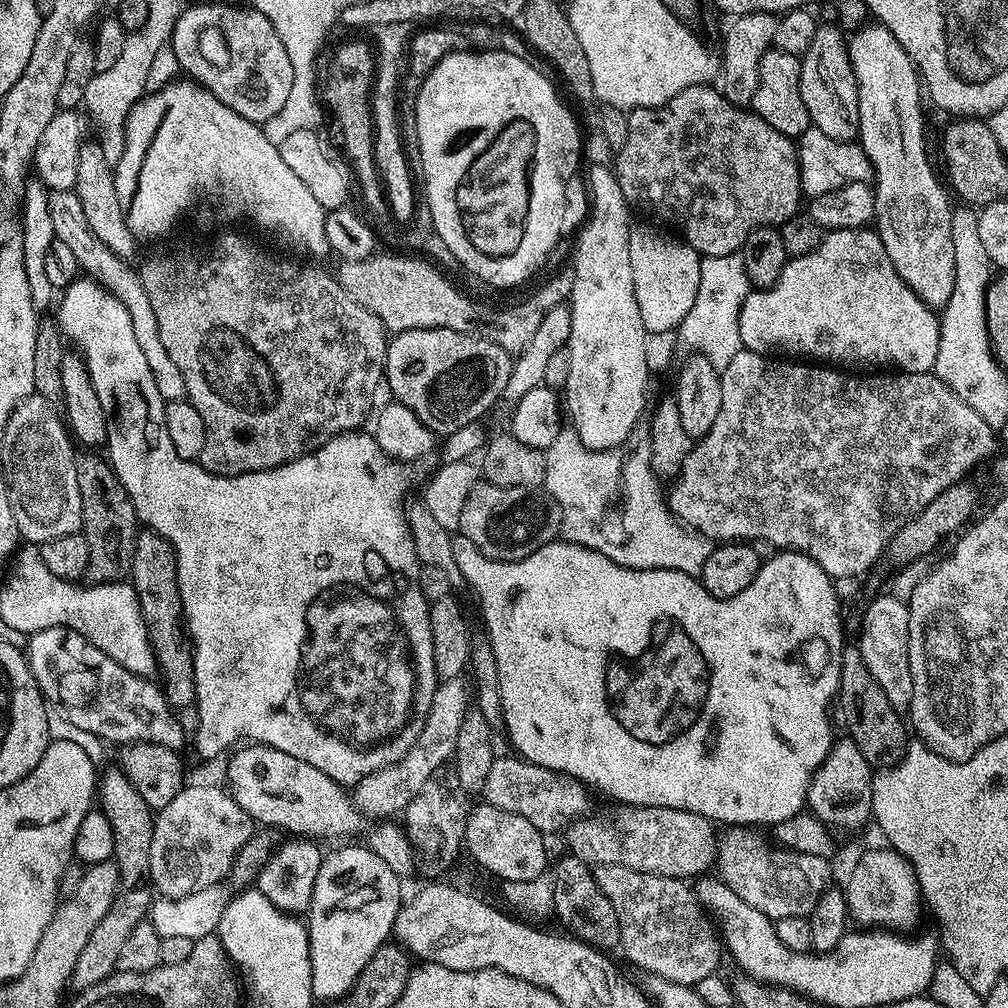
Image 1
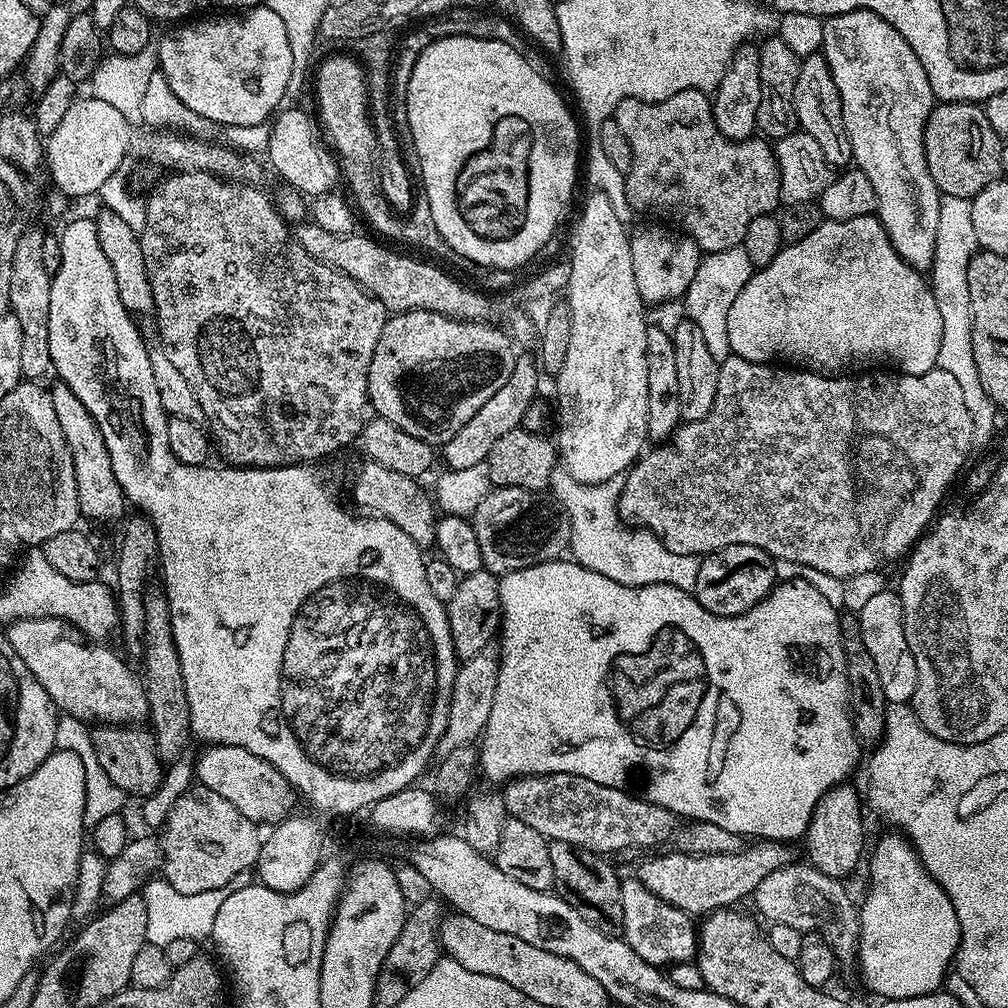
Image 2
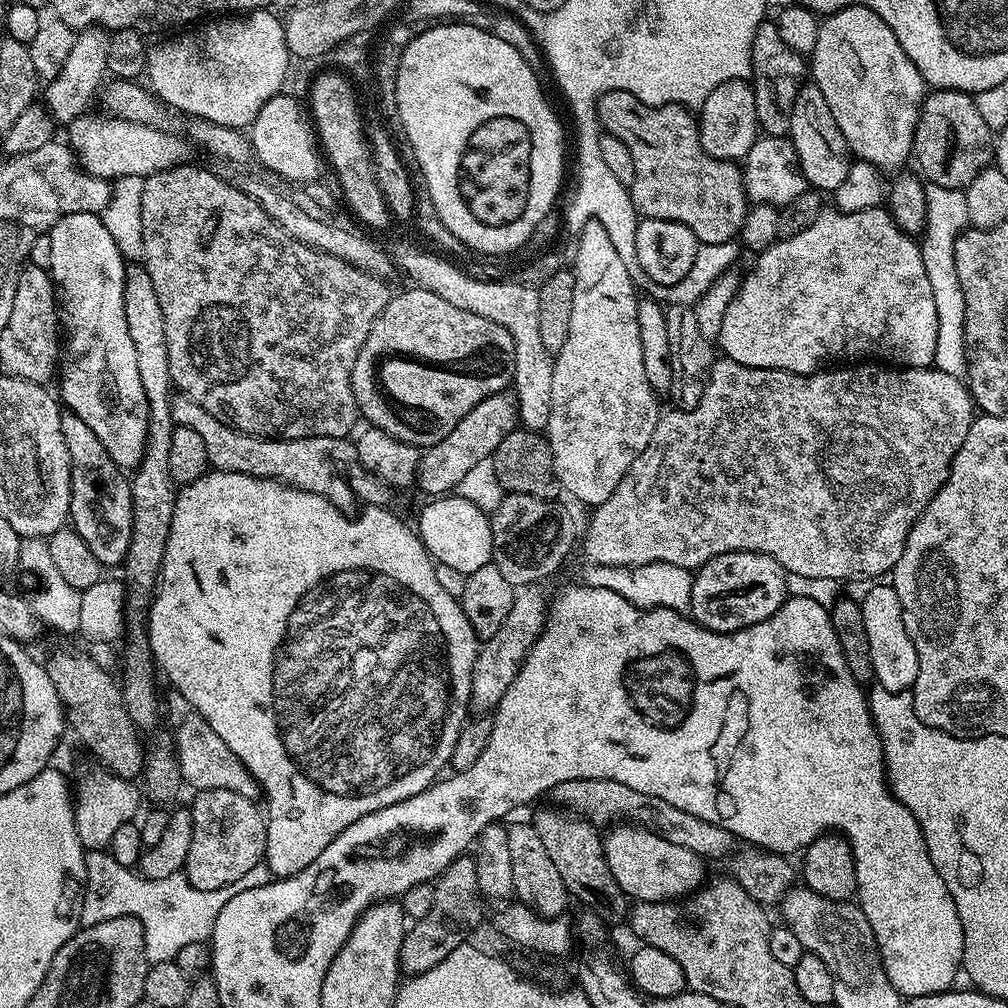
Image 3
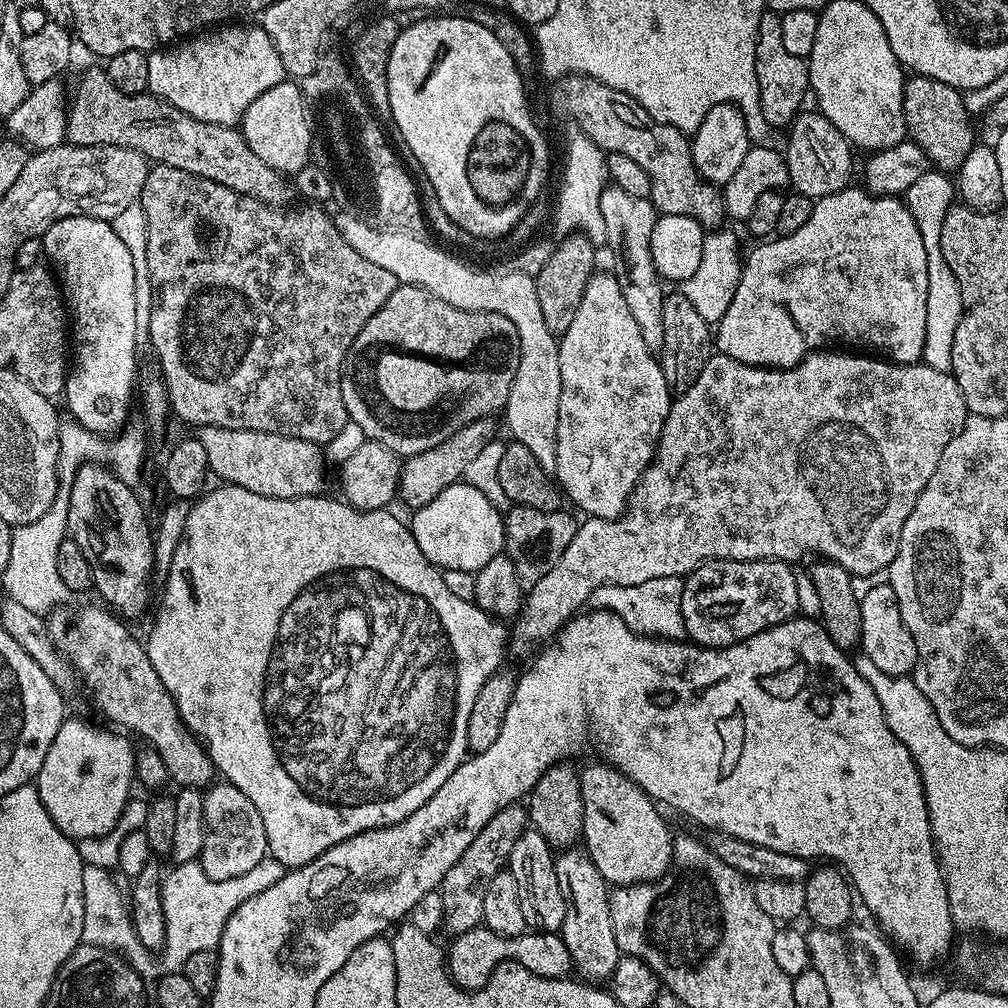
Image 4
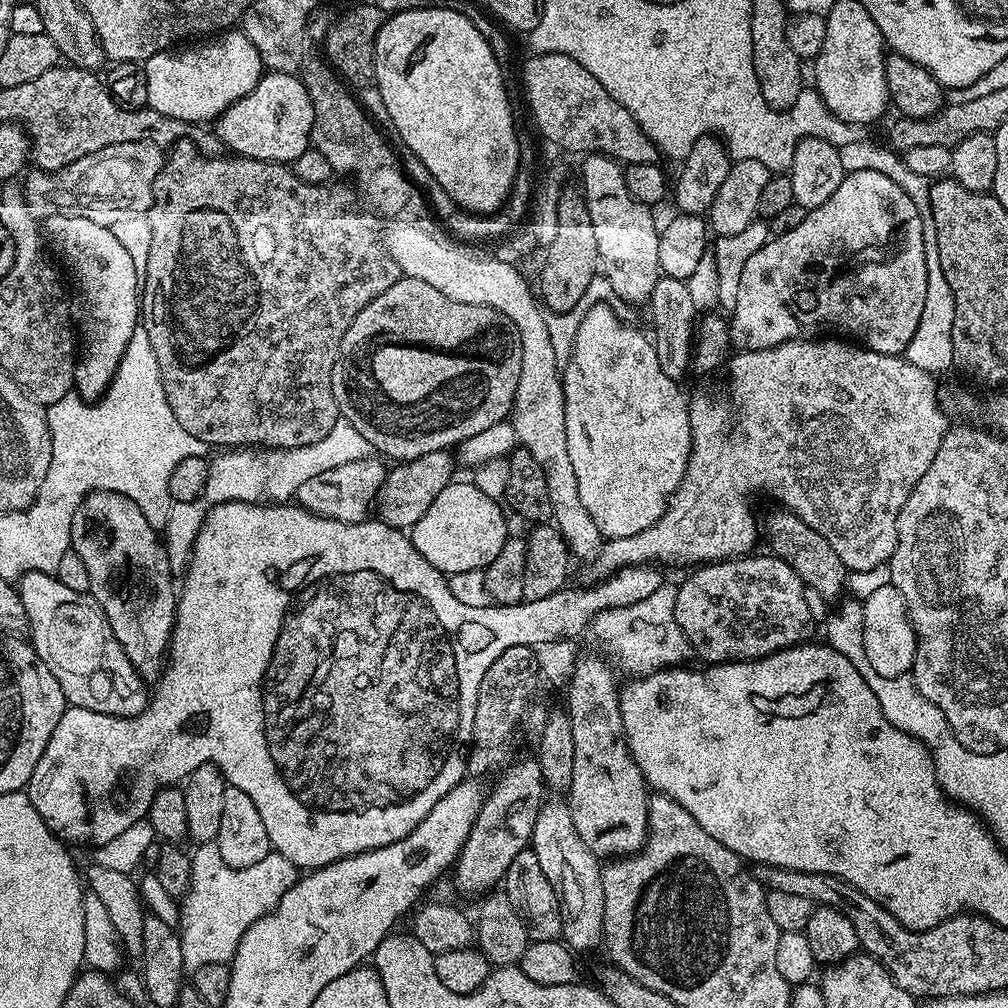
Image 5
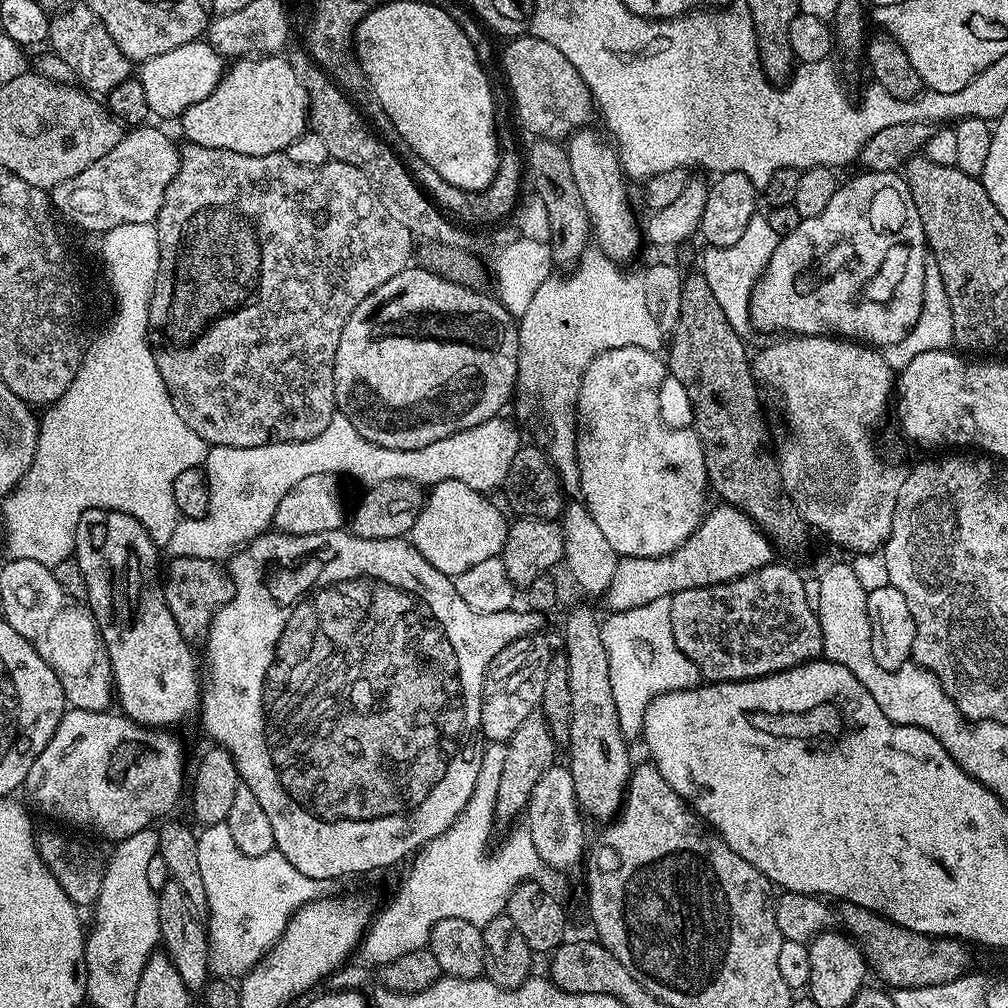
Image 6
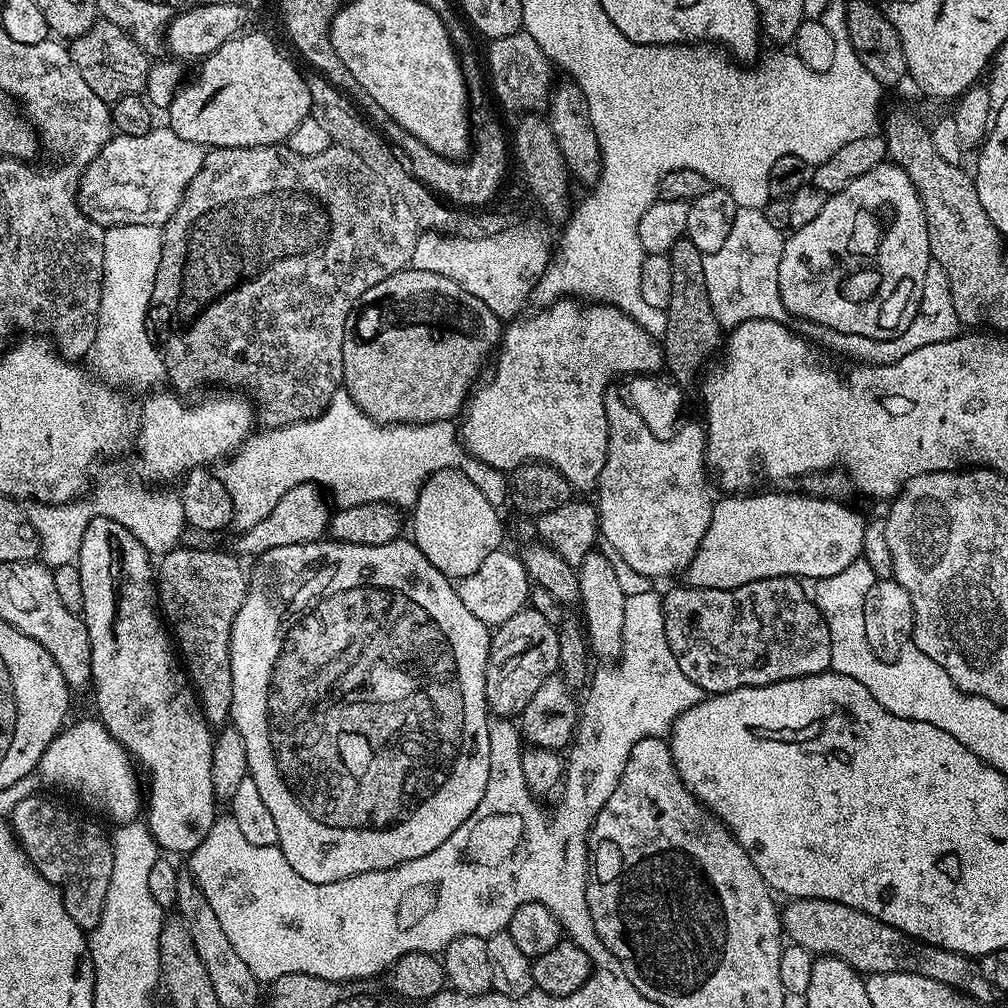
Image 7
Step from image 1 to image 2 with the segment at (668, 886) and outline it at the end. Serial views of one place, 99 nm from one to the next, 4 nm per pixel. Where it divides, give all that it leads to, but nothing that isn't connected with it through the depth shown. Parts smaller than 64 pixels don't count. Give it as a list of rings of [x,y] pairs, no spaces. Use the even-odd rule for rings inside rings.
[[[634,876],[625,877],[622,890],[623,939],[644,962],[659,968],[691,963],[695,959],[699,935],[693,917],[669,903],[662,902],[652,891],[642,886]]]

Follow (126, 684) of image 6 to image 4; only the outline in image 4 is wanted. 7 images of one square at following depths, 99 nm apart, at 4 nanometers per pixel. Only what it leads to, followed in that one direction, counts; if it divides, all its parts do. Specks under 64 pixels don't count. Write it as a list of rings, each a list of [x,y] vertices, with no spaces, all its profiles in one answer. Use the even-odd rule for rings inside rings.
[[[89,462],[76,472],[68,503],[68,536],[78,542],[82,554],[86,554],[86,562],[90,562],[92,583],[95,591],[100,591],[99,599],[124,618],[140,616],[147,610],[148,599],[152,596],[152,588],[148,583],[154,577],[154,532],[150,524],[148,528],[148,516],[139,498],[132,492],[135,492],[133,485],[119,480],[111,468]]]

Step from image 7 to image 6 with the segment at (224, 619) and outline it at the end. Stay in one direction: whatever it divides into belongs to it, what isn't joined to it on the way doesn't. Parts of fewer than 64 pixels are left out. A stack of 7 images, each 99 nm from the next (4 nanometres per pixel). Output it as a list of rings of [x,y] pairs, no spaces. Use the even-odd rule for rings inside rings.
[[[175,558],[172,565],[167,565],[164,581],[164,597],[166,606],[170,606],[170,614],[174,614],[174,622],[178,622],[178,630],[182,638],[189,642],[207,641],[208,631],[216,612],[223,604],[234,598],[234,582],[223,563],[206,558]]]

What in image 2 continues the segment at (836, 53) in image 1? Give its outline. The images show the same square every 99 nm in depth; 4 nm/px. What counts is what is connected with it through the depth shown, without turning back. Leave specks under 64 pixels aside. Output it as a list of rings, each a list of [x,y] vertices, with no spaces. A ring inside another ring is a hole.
[[[823,55],[806,56],[801,59],[798,82],[794,82],[794,110],[799,131],[810,134],[814,142],[833,169],[844,170],[853,163],[850,138],[844,133],[842,122],[842,102],[838,98],[838,86],[830,74],[830,66]]]

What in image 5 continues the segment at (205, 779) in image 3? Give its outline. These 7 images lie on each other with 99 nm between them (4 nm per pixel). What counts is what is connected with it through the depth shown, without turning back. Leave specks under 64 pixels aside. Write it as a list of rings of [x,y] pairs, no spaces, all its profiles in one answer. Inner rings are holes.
[[[27,572],[18,581],[20,601],[26,610],[30,643],[36,656],[58,678],[62,686],[65,701],[73,708],[85,708],[98,714],[106,714],[110,718],[127,718],[144,711],[150,703],[150,692],[147,692],[145,681],[136,667],[126,658],[122,646],[118,646],[118,638],[114,638],[114,630],[110,630],[110,622],[106,622],[104,612],[91,595],[75,592],[62,586],[51,572]]]

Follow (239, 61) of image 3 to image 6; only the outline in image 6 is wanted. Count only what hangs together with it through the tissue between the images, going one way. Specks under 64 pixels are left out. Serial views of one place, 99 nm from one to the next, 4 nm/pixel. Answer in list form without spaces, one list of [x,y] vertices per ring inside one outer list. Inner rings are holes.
[[[198,39],[191,40],[186,46],[178,46],[178,50],[170,50],[167,54],[158,54],[143,61],[138,68],[138,79],[142,82],[142,90],[146,90],[148,110],[153,117],[179,118],[190,105],[202,102],[202,98],[206,98],[206,94],[218,86],[225,71],[225,57],[212,49],[211,43]]]

